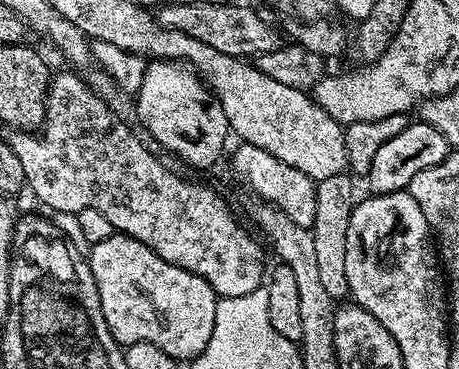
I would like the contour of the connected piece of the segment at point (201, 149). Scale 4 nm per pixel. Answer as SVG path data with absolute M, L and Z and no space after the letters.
M170 60L148 61L137 101L144 128L169 153L176 154L181 161L191 166L211 166L218 160L223 145L229 139L227 117L218 98L194 73Z

